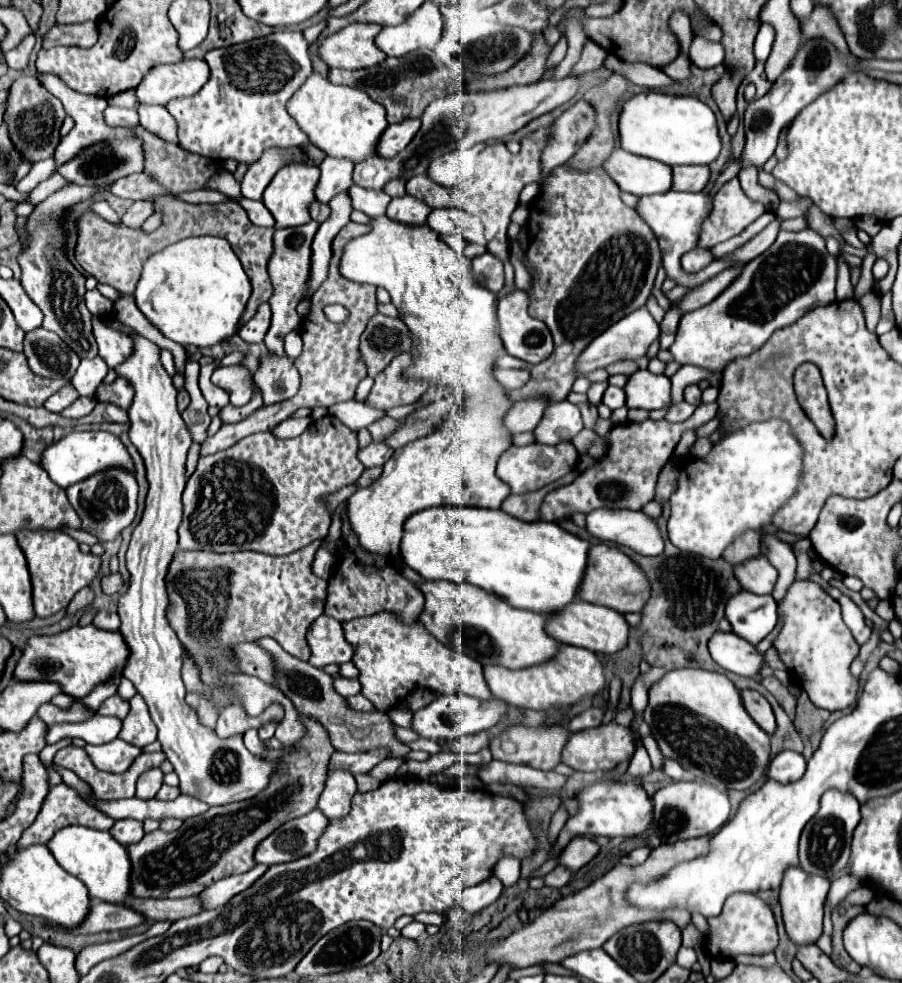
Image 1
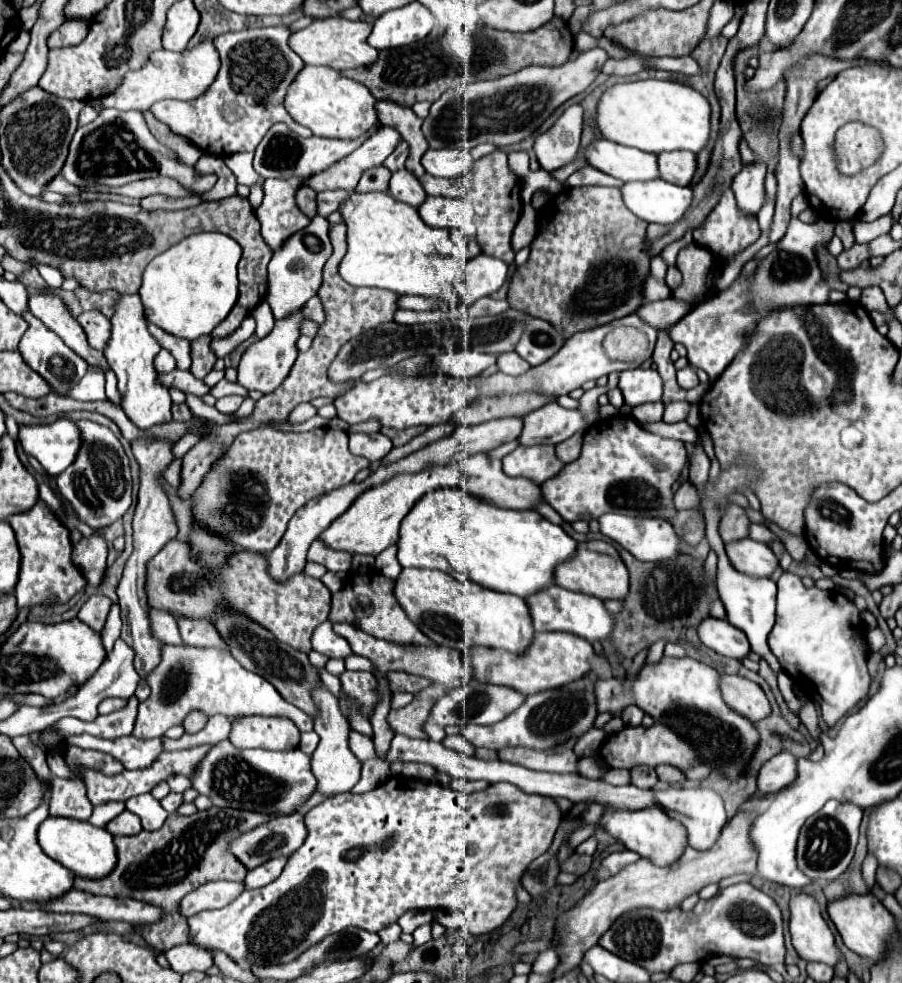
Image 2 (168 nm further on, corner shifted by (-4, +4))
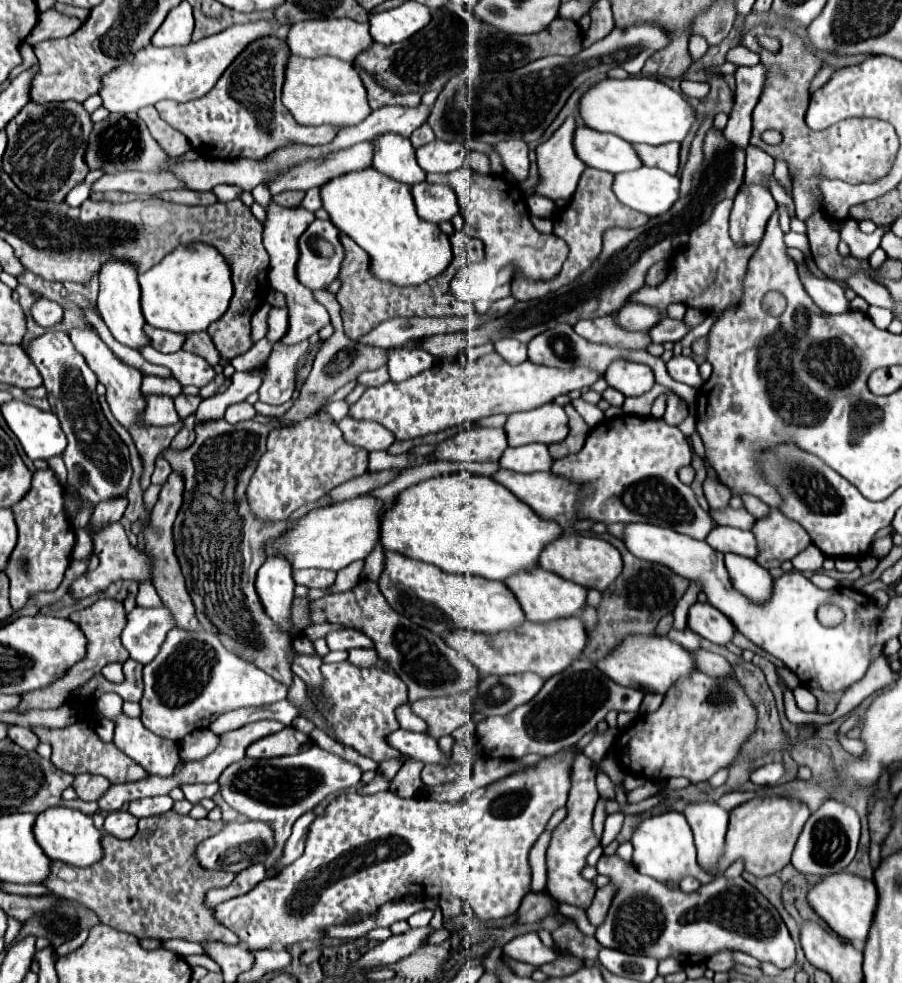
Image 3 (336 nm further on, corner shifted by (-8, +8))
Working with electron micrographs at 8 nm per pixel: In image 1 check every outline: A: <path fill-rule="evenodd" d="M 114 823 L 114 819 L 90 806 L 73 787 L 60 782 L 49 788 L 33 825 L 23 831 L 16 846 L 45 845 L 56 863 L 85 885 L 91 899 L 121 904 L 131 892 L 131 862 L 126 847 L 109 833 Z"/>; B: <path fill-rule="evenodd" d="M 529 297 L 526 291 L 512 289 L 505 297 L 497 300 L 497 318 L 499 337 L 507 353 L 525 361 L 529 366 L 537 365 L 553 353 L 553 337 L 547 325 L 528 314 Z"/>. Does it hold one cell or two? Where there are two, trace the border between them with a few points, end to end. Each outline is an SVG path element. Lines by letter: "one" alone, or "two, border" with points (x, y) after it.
A: two, border (108, 831), (82, 825), (63, 826), (45, 844)
B: one

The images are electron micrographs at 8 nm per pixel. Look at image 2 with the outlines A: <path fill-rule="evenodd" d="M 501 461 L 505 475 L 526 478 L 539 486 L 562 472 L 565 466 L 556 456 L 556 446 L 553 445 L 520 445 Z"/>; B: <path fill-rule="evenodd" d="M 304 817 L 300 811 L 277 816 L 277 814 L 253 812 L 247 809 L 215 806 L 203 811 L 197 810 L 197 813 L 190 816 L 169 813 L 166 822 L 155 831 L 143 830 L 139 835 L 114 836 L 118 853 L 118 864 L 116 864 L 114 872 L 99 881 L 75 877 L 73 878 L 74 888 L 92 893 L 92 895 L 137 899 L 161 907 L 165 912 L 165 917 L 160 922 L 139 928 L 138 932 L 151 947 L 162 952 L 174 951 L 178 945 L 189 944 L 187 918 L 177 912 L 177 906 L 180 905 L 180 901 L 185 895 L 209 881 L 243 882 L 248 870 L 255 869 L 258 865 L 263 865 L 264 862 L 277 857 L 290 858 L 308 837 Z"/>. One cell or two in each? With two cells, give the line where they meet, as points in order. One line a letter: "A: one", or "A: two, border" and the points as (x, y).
A: one
B: two, border (277, 816), (259, 824), (255, 828), (247, 830), (231, 841), (230, 851), (249, 869)

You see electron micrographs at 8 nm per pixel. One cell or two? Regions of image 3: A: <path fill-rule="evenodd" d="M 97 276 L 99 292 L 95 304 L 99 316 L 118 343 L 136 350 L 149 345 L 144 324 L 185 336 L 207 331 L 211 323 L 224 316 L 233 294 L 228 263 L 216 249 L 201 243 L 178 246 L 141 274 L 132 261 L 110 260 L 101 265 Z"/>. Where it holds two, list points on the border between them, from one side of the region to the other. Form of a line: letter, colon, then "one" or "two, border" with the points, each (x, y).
A: two, border (139, 274), (137, 281), (140, 291), (140, 313), (145, 323)

